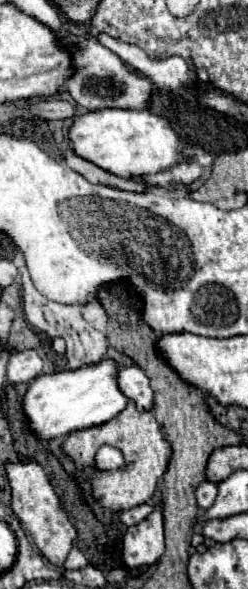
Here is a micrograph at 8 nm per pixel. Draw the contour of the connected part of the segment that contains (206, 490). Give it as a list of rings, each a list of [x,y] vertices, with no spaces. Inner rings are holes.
[[[201,482],[199,486],[197,486],[197,490],[195,490],[195,496],[197,496],[197,504],[199,504],[199,508],[209,508],[211,504],[213,504],[213,500],[215,500],[215,496],[217,496],[217,484],[213,484],[213,482]]]

